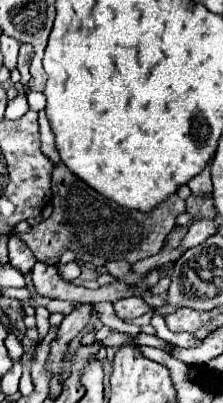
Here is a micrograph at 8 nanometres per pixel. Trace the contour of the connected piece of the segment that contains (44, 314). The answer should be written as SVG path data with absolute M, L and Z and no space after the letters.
M34 305L34 309L36 309L36 321L38 321L38 331L40 331L40 335L42 335L42 337L46 337L46 333L48 333L48 327L50 327L50 313L48 313L48 311L44 309L44 307L40 307L40 305Z

